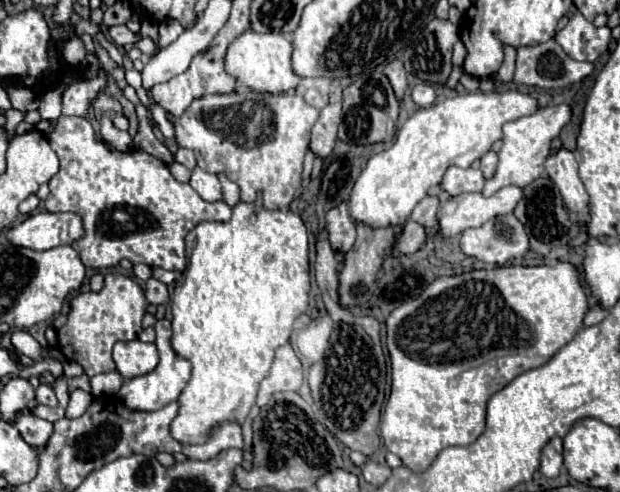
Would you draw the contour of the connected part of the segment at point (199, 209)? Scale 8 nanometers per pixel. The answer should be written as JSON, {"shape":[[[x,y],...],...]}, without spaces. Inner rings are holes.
{"shape":[[[60,116],[60,118],[58,118],[58,124],[56,124],[56,130],[54,130],[52,134],[48,134],[46,138],[48,138],[48,142],[52,142],[52,150],[54,150],[54,152],[58,154],[58,158],[60,158],[60,172],[48,182],[48,184],[50,184],[50,196],[46,198],[44,204],[46,204],[48,212],[76,212],[76,214],[82,216],[82,220],[84,220],[84,216],[86,216],[86,222],[84,222],[86,236],[84,236],[82,240],[74,242],[72,248],[80,254],[82,264],[88,266],[88,268],[98,270],[98,268],[118,266],[118,262],[120,262],[122,258],[126,258],[126,260],[130,260],[132,264],[140,264],[140,262],[142,262],[142,264],[148,264],[148,266],[160,266],[160,268],[164,268],[164,270],[180,270],[180,272],[182,272],[182,270],[186,268],[186,256],[184,256],[184,238],[186,238],[186,234],[188,234],[196,224],[200,224],[200,222],[204,222],[204,220],[228,222],[230,216],[232,216],[232,210],[230,210],[230,206],[228,206],[226,202],[222,202],[222,200],[218,200],[218,202],[206,202],[206,200],[202,200],[202,198],[198,196],[198,192],[196,192],[190,184],[182,184],[182,182],[174,180],[174,176],[170,174],[169,166],[166,166],[162,160],[158,160],[156,156],[146,154],[146,152],[140,152],[140,150],[118,152],[118,150],[112,148],[110,144],[106,144],[106,142],[102,142],[102,140],[96,140],[96,138],[94,138],[94,130],[92,130],[92,126],[90,126],[90,122],[88,122],[86,118],[80,118],[80,116]]]}

